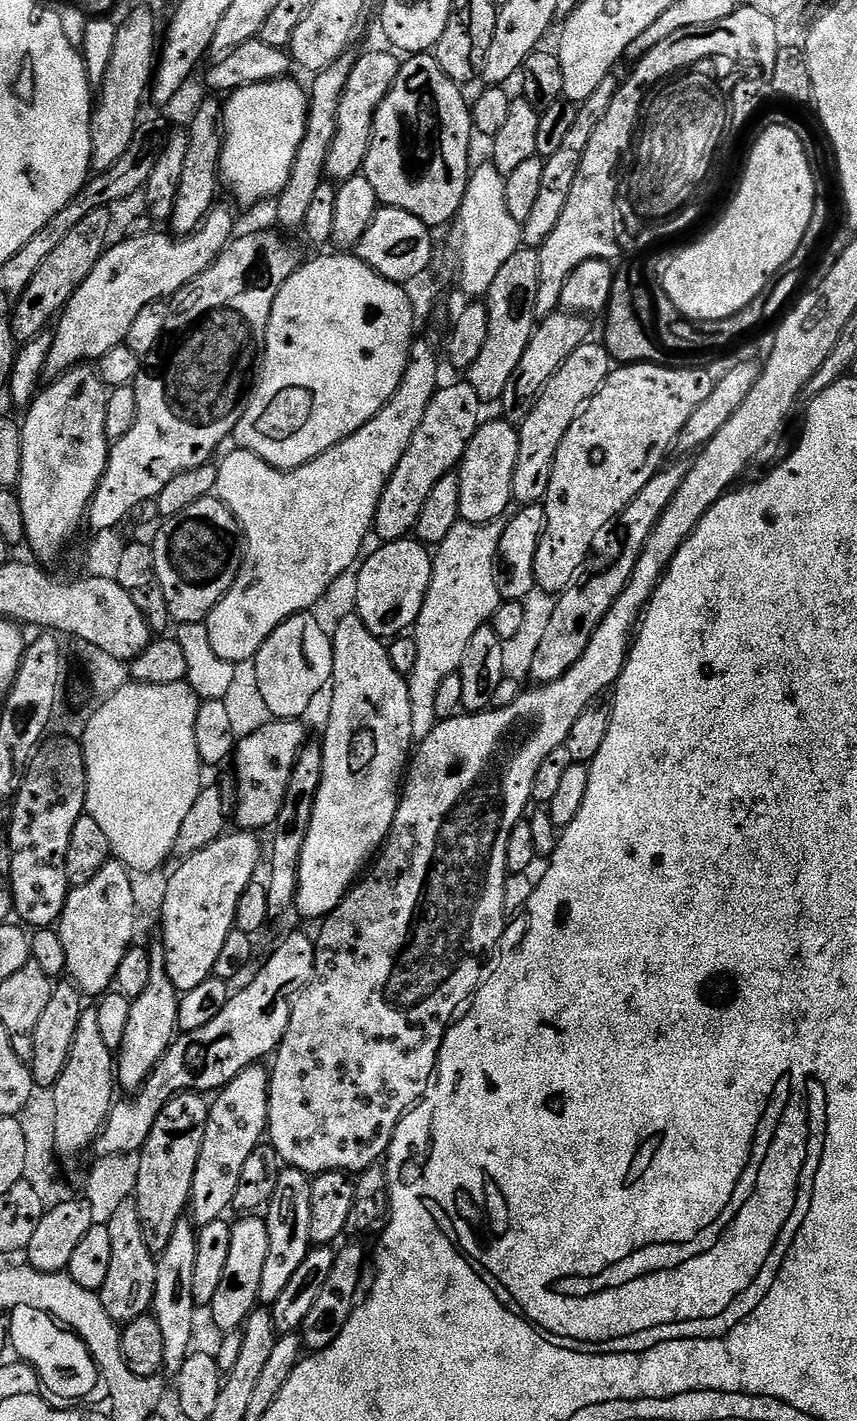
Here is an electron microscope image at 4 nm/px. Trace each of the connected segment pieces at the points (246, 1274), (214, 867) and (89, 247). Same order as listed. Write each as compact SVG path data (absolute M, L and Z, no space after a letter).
M248 1214L232 1224L230 1238L230 1258L226 1258L226 1270L222 1270L222 1282L210 1305L212 1320L221 1328L221 1333L235 1332L255 1312L262 1286L262 1265L266 1263L266 1250L269 1249L268 1225L263 1219Z
M232 830L227 834L217 838L214 842L210 842L210 846L206 846L202 850L198 850L193 856L183 857L179 861L180 865L176 868L176 873L168 880L168 885L164 888L164 909L160 912L160 920L164 923L164 941L162 947L164 949L164 957L166 958L166 974L170 974L170 982L174 982L177 992L183 994L194 990L194 986L202 986L202 982L206 982L214 970L214 962L218 962L218 953L222 951L222 945L226 943L226 934L230 934L232 929L236 927L236 910L238 908L238 898L246 890L246 886L253 883L256 867L261 867L262 852L260 856L260 844L255 835L251 832L243 830Z
M99 208L94 210L94 214L82 218L78 230L74 230L74 234L70 234L70 238L65 238L55 248L54 254L50 254L50 258L42 262L38 274L34 274L28 289L20 295L19 300L15 301L16 313L10 316L12 333L16 335L17 345L23 346L34 338L45 335L49 326L64 311L78 286L82 286L82 282L90 278L90 270L94 270L98 258L102 258L104 249L110 244L110 239L108 240L108 235L112 232L110 213L108 208Z

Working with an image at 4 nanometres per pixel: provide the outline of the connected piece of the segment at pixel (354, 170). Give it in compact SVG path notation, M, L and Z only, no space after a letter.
M368 52L365 56L357 55L356 65L350 74L350 82L346 82L346 90L342 94L342 102L338 110L338 134L334 134L334 146L330 146L330 158L326 158L324 167L325 173L331 179L333 176L336 182L361 175L372 137L376 107L384 101L400 73L401 61L395 60L391 56L393 53L388 52Z

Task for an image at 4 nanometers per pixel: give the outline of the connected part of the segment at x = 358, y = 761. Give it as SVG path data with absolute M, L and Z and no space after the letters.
M355 614L342 617L337 622L336 629L334 627L331 629L330 635L332 637L332 653L334 654L334 666L332 667L332 678L330 681L332 701L328 704L328 729L324 732L324 738L322 737L324 761L322 762L321 785L318 786L317 798L314 802L314 818L310 818L310 834L306 834L306 846L302 846L300 881L298 882L294 905L297 913L300 911L306 919L317 920L317 922L331 916L333 910L344 901L344 895L352 891L358 877L365 871L366 865L377 855L378 849L388 839L388 834L392 831L396 808L402 799L402 781L405 779L406 769L409 767L410 757L414 752L408 682L404 675L398 670L394 670L385 641L372 633L362 622L362 618Z

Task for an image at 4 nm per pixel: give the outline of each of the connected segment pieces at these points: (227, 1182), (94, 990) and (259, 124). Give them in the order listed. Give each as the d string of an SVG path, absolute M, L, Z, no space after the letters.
M263 1063L251 1064L238 1078L215 1093L208 1109L206 1138L202 1138L202 1154L194 1170L192 1189L188 1199L187 1215L197 1229L210 1226L210 1222L225 1219L232 1208L238 1181L242 1179L242 1166L250 1154L259 1148L268 1131L268 1083L270 1072Z
M119 860L108 861L86 886L78 886L69 891L64 909L58 921L58 931L62 938L62 947L66 950L67 975L71 983L80 989L85 997L99 997L113 987L118 965L126 958L126 950L133 947L136 936L136 892L132 889L133 873L129 872Z
M285 78L240 88L227 100L222 108L226 121L224 152L220 155L223 183L244 204L256 204L260 199L271 201L292 181L292 169L308 129L309 93L305 85L303 88L292 78Z

